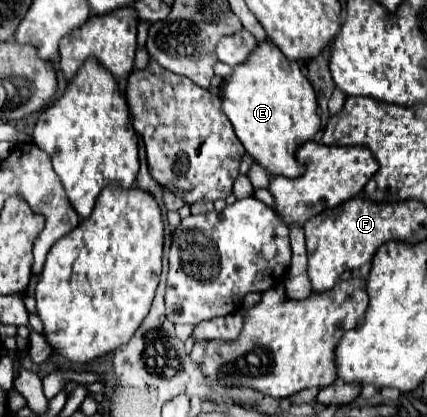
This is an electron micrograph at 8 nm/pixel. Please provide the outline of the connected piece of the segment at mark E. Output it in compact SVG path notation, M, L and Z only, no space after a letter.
M264 41L254 49L246 63L234 67L234 73L224 83L222 95L222 109L228 115L236 137L260 167L272 175L290 179L304 173L304 165L298 163L296 151L306 141L312 141L322 125L316 113L314 89L296 61L288 61L278 47Z

